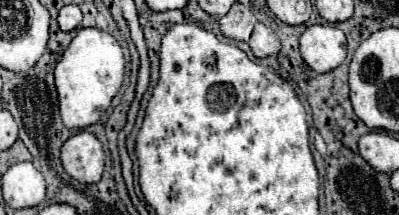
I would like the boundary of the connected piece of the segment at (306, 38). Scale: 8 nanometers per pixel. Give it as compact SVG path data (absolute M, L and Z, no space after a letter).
M330 24L310 26L300 36L300 54L314 72L332 72L346 58L346 36Z

